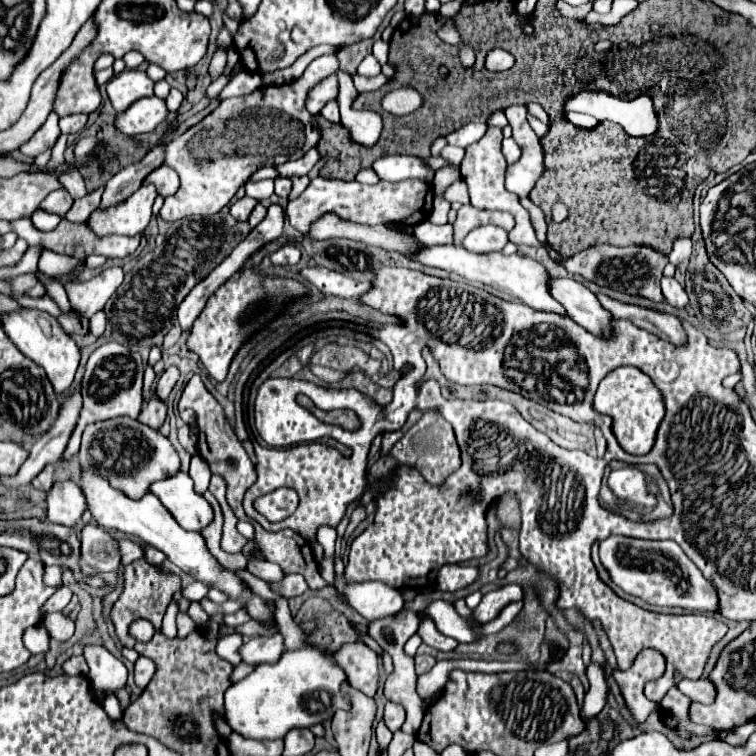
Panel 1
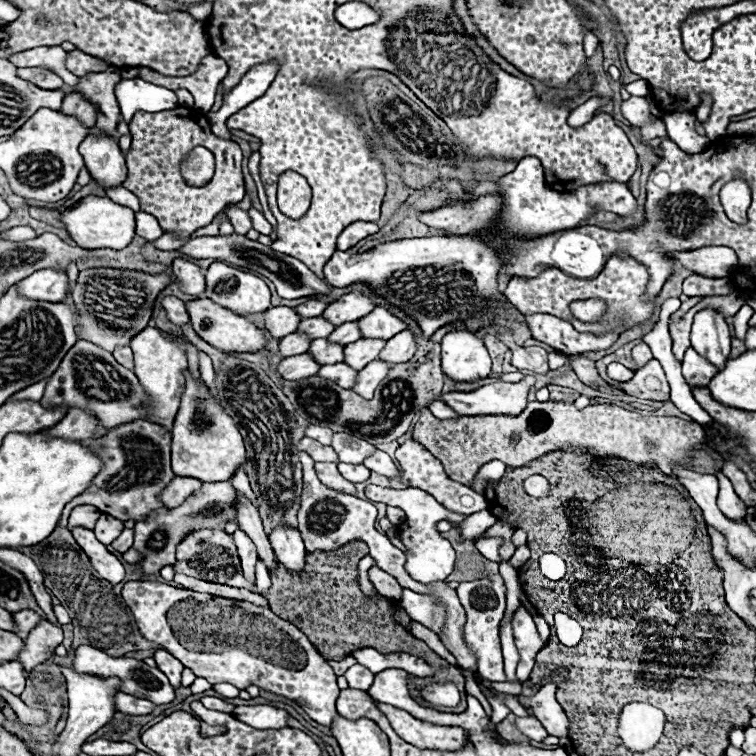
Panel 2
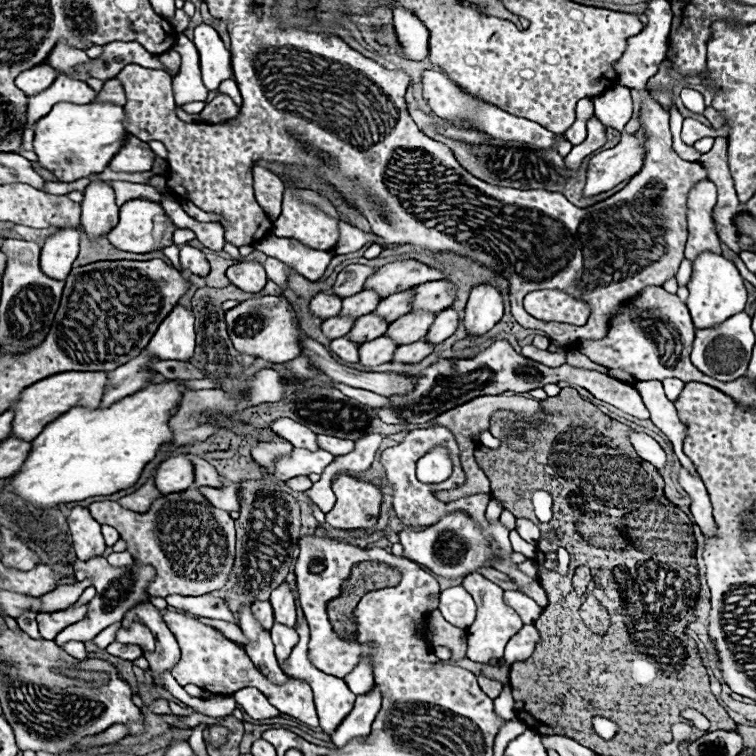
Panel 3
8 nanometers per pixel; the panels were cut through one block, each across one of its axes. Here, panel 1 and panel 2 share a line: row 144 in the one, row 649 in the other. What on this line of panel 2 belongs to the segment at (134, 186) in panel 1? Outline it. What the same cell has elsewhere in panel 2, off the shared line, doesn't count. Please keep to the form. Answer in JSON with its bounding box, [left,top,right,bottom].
[154,648,184,688]

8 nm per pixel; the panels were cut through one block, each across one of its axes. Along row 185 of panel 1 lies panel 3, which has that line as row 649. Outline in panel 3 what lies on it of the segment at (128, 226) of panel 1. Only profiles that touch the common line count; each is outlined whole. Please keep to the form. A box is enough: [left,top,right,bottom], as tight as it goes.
[116,622,154,652]

